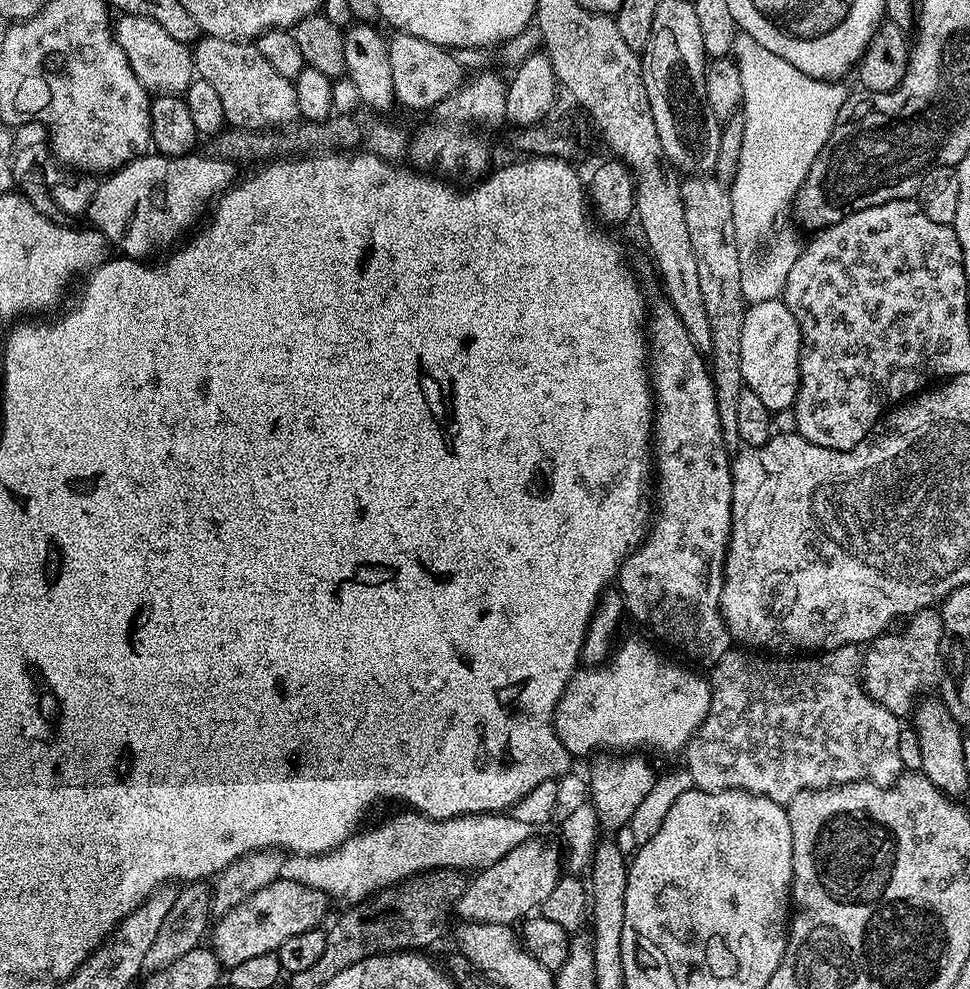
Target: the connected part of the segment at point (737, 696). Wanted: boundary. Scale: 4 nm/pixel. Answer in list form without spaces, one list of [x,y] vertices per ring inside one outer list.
[[[847,644],[841,648],[829,648],[827,650],[817,651],[815,654],[800,654],[797,660],[784,660],[788,658],[777,658],[772,654],[757,654],[752,650],[730,650],[719,660],[717,664],[711,669],[710,683],[712,686],[712,697],[710,698],[710,710],[706,714],[706,718],[702,722],[702,726],[697,730],[695,736],[692,737],[692,743],[686,749],[686,757],[688,756],[688,764],[686,764],[686,771],[692,776],[692,783],[697,788],[701,788],[704,792],[725,792],[727,788],[734,788],[741,792],[755,792],[758,796],[765,796],[774,802],[787,805],[788,801],[792,799],[792,795],[796,792],[807,792],[818,788],[834,788],[841,784],[853,784],[855,780],[868,780],[871,784],[883,784],[891,786],[900,779],[902,775],[902,758],[898,758],[898,734],[902,727],[901,717],[890,714],[890,710],[886,710],[886,706],[882,706],[878,702],[874,702],[874,698],[870,698],[870,694],[864,689],[864,681],[862,679],[862,652],[859,647]]]

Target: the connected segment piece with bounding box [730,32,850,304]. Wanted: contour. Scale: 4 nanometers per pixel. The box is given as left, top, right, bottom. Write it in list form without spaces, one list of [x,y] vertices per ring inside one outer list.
[[[740,32],[736,40],[733,42],[731,55],[734,57],[738,70],[742,74],[742,94],[744,102],[742,105],[742,115],[744,117],[744,129],[742,130],[742,155],[738,158],[738,174],[732,180],[730,191],[733,202],[734,230],[737,236],[738,258],[741,262],[741,286],[742,294],[748,304],[757,304],[758,302],[766,302],[767,300],[779,300],[784,295],[784,287],[786,286],[786,278],[790,278],[790,270],[794,267],[794,262],[798,262],[800,251],[802,249],[801,233],[795,227],[780,228],[784,224],[783,216],[789,215],[790,209],[793,207],[798,190],[804,187],[806,178],[810,174],[810,170],[814,166],[814,162],[818,158],[818,154],[826,146],[826,142],[830,138],[830,134],[835,130],[840,119],[840,111],[845,102],[848,101],[850,95],[849,89],[843,88],[843,83],[827,78],[815,80],[810,78],[810,74],[802,74],[802,70],[798,70],[798,66],[790,66],[790,62],[786,58],[778,58],[778,54],[766,50],[766,46],[762,46],[758,42],[754,42],[754,38],[750,38],[750,34]]]

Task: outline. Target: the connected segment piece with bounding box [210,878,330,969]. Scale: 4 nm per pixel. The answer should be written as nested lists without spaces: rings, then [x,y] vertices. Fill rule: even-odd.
[[[279,878],[268,886],[263,886],[262,890],[215,921],[210,932],[211,950],[225,969],[238,966],[238,962],[247,962],[258,954],[275,952],[293,934],[320,928],[325,923],[324,915],[328,912],[328,904],[330,897],[326,893],[310,886],[302,886],[293,880]]]

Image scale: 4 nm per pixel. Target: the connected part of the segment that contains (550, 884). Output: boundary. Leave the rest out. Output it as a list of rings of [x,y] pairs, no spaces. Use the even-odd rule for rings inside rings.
[[[529,838],[526,843],[520,843],[489,868],[477,871],[473,875],[476,877],[465,883],[464,893],[456,900],[454,912],[461,916],[461,921],[473,924],[515,925],[533,915],[540,904],[546,902],[550,890],[554,890],[561,878],[560,864],[562,868],[562,854],[559,849],[553,850],[546,842]]]

